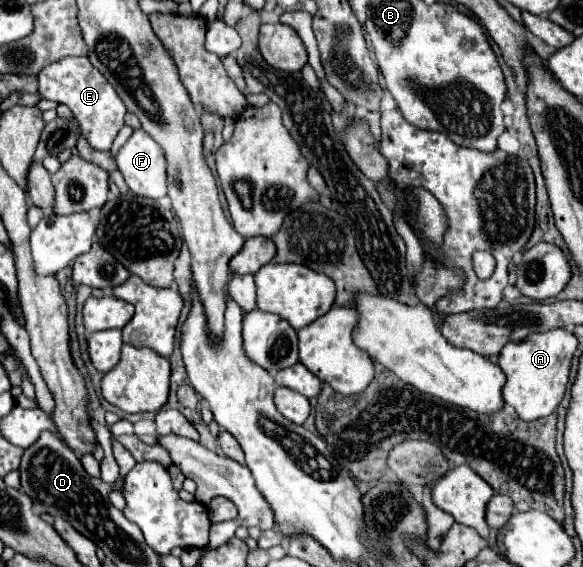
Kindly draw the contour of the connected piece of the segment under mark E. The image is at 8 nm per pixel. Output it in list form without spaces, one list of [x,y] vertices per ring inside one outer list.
[[[70,56],[46,66],[38,74],[38,92],[46,100],[66,104],[74,118],[80,122],[84,138],[96,150],[110,150],[116,134],[124,126],[124,116],[128,112],[124,102],[118,98],[116,90],[112,90],[112,84],[88,62],[88,58]]]

